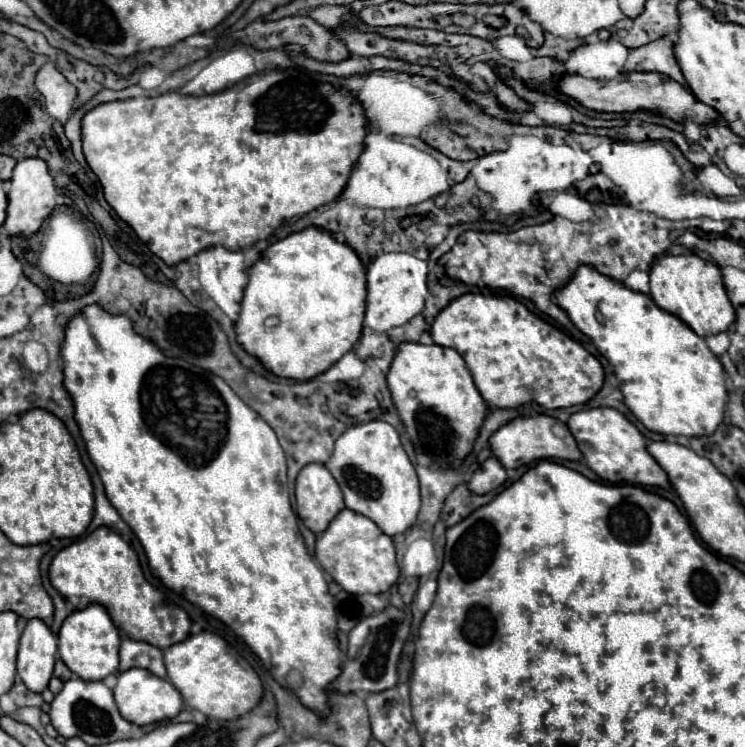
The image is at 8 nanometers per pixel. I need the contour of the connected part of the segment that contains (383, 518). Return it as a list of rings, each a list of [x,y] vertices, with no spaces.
[[[368,421],[348,427],[336,441],[334,453],[326,463],[338,481],[344,503],[356,513],[366,513],[386,535],[396,537],[416,523],[420,509],[420,485],[398,431],[386,421]]]

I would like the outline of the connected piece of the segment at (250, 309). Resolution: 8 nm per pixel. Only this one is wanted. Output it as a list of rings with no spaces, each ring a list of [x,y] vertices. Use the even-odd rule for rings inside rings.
[[[306,227],[274,241],[250,267],[248,277],[236,323],[238,341],[244,351],[258,357],[274,375],[296,381],[312,379],[332,367],[360,339],[366,309],[366,267],[356,251],[346,243],[338,243],[330,231]],[[272,315],[278,317],[278,325],[268,329],[266,319]]]

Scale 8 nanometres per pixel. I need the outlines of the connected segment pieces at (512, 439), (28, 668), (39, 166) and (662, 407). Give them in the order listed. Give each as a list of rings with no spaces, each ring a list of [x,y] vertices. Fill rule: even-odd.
[[[540,413],[536,417],[530,415],[520,415],[512,421],[508,421],[506,425],[502,425],[498,431],[494,431],[488,439],[492,455],[508,469],[508,467],[520,467],[520,465],[528,465],[532,461],[538,459],[568,459],[568,461],[578,461],[582,459],[582,453],[578,453],[578,445],[572,437],[572,433],[568,429],[564,429],[562,437],[556,435],[554,425],[558,421],[552,415]]]
[[[28,619],[18,647],[18,675],[30,691],[42,693],[48,687],[56,651],[58,641],[50,627],[42,619]]]
[[[40,157],[20,159],[14,169],[14,175],[10,179],[8,211],[6,211],[6,221],[4,221],[6,231],[10,235],[22,235],[22,237],[34,235],[40,229],[40,225],[44,223],[44,219],[56,207],[56,195],[58,195],[58,189],[54,185],[54,179],[50,175],[46,161]]]
[[[580,265],[572,279],[552,291],[552,303],[568,313],[572,323],[596,345],[610,361],[614,375],[620,381],[620,393],[634,417],[650,431],[660,435],[700,437],[718,429],[726,407],[726,381],[720,359],[708,349],[706,339],[696,335],[684,321],[660,309],[650,295],[628,289],[624,283],[602,275],[594,265]]]

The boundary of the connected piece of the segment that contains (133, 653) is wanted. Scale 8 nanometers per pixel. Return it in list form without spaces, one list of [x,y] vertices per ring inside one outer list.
[[[124,639],[122,647],[120,647],[120,671],[132,669],[134,665],[138,665],[142,669],[150,669],[152,673],[158,673],[158,677],[166,677],[162,649],[146,643],[146,641]]]

